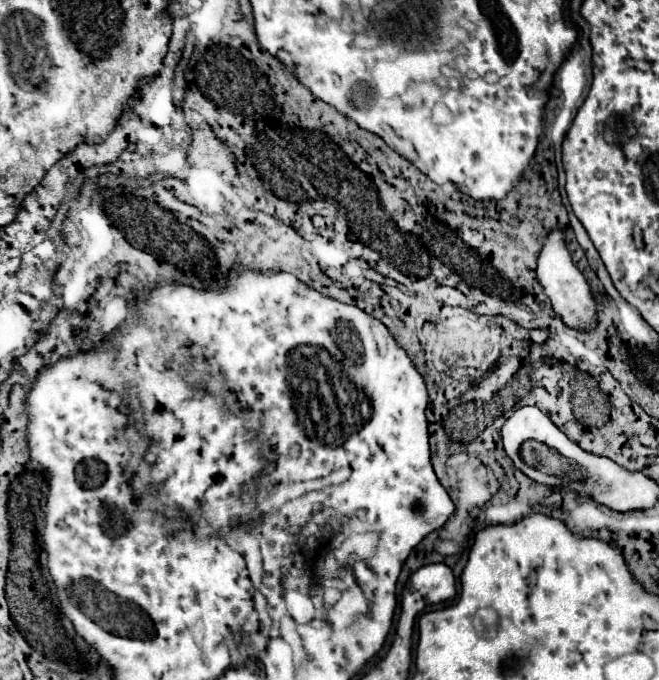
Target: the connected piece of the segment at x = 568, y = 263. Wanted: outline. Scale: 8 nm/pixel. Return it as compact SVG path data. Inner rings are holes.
M557 227L547 233L535 271L537 271L539 283L545 289L545 295L551 299L555 313L563 319L565 325L579 331L591 331L597 327L597 301L593 297L591 285L587 283L585 275L577 269L577 265L571 259L571 251L565 245L565 229Z

